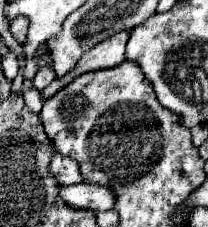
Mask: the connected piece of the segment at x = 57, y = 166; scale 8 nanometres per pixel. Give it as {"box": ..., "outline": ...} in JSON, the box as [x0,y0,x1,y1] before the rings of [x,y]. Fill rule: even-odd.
{"box":[50,155,82,185],"outline":[[[60,155],[52,157],[50,175],[58,181],[58,185],[74,185],[82,181],[76,161],[72,161],[70,157],[60,157]]]}

